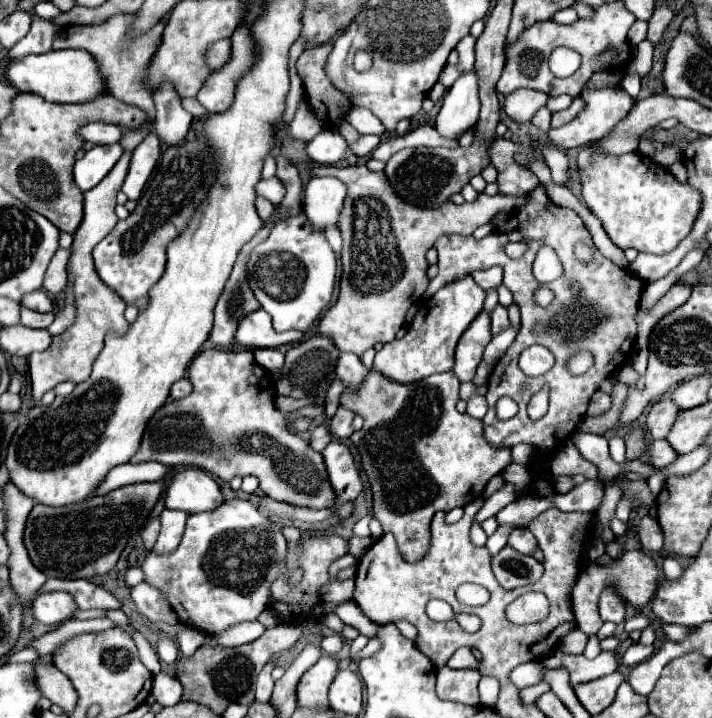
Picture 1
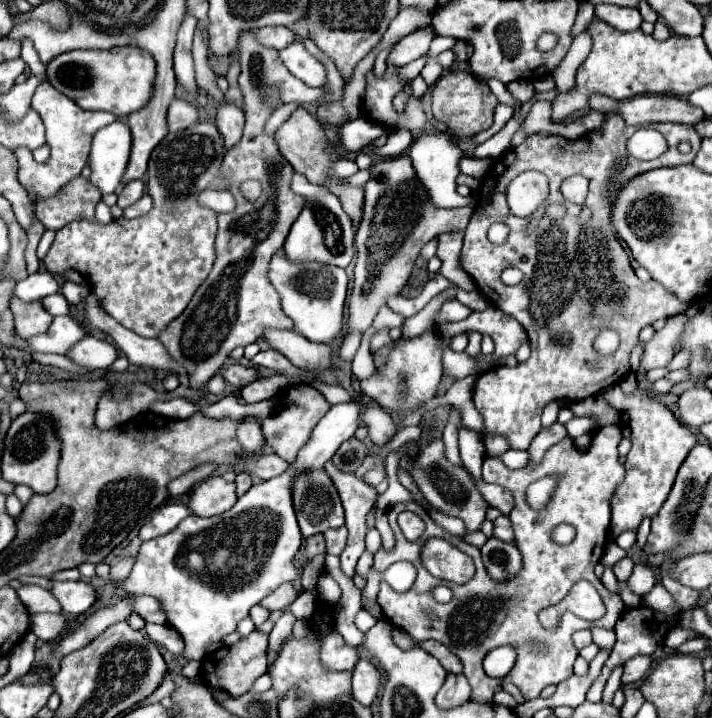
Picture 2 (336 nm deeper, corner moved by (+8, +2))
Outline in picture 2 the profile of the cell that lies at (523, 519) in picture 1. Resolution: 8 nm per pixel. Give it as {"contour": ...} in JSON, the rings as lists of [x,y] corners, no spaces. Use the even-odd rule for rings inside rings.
{"contour":[[[460,426],[460,458],[464,468],[480,482],[482,474],[482,462],[484,462],[484,444],[478,432],[468,430],[466,426]]]}

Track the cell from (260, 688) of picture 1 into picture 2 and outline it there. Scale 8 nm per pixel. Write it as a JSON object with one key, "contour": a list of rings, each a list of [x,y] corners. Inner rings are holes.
{"contour":[[[284,610],[282,618],[276,622],[276,626],[274,626],[272,632],[270,632],[268,652],[278,652],[278,650],[282,648],[284,640],[288,640],[288,636],[292,634],[292,626],[294,626],[294,622],[296,622],[296,618],[294,618],[288,610]]]}

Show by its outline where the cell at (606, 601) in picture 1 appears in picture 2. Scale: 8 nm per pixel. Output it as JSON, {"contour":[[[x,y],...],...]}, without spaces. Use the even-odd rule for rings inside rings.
{"contour":[[[622,558],[620,562],[614,564],[612,570],[614,570],[614,574],[616,574],[616,578],[620,582],[626,582],[630,578],[630,574],[632,574],[632,568],[634,568],[634,562],[630,558]]]}

